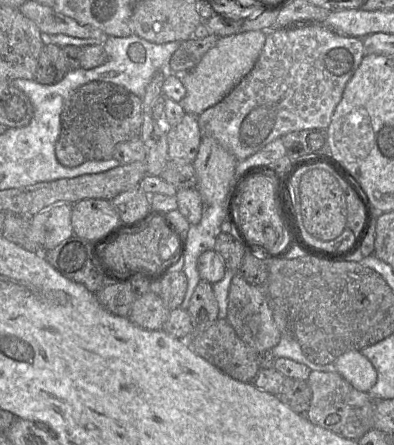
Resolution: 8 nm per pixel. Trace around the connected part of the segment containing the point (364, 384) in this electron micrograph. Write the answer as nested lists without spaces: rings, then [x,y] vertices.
[[[358,350],[342,354],[335,365],[337,372],[361,392],[368,392],[377,381],[376,369]]]

